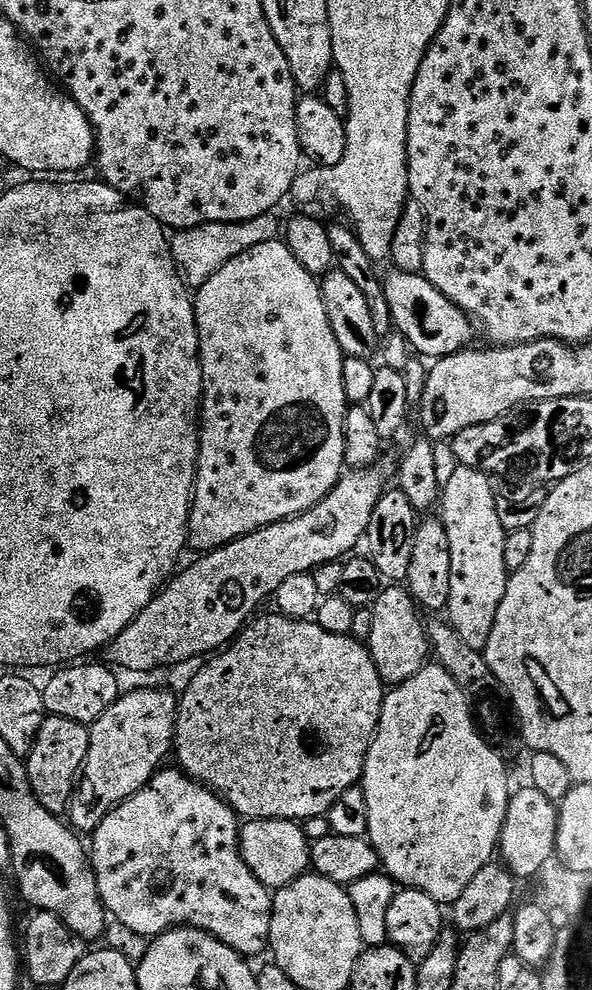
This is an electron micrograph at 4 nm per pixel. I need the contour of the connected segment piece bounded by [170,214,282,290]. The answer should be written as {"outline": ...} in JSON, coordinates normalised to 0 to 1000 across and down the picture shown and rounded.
{"outline":[[[466,216],[422,220],[416,224],[368,224],[367,226],[343,226],[326,230],[299,233],[289,239],[291,256],[297,262],[297,269],[304,272],[311,286],[319,292],[336,293],[343,287],[355,285],[389,261],[402,261],[402,257],[416,257],[416,253],[429,253],[429,248],[443,248],[443,244],[475,241],[476,222]]]}

